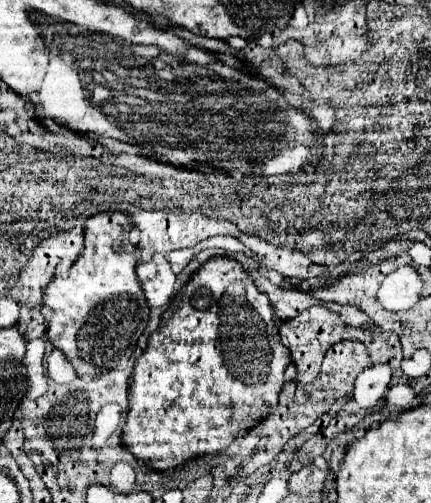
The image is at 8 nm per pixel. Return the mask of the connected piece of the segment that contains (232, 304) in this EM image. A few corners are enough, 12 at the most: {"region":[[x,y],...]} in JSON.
{"region":[[227,256],[175,294],[123,428],[153,470],[277,406],[289,350]]}

